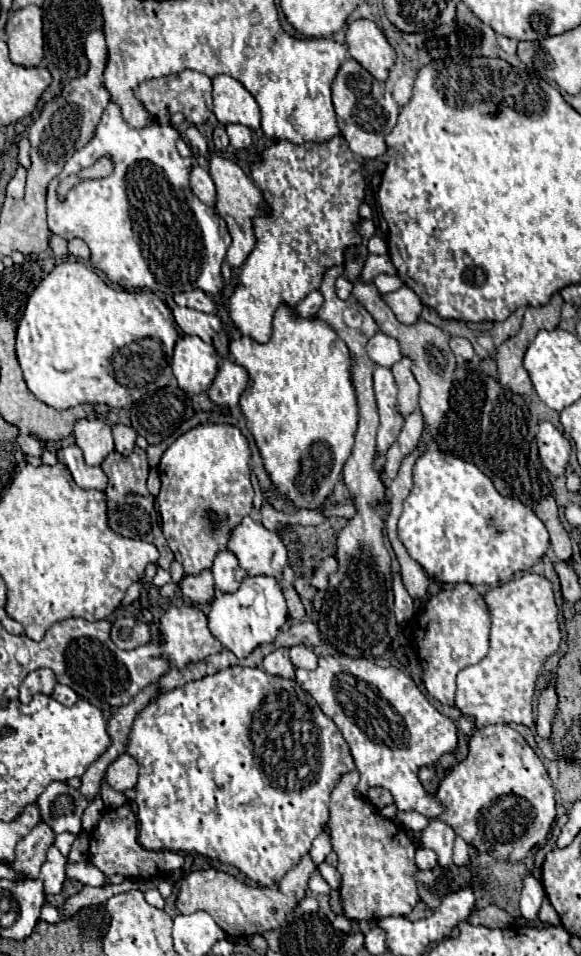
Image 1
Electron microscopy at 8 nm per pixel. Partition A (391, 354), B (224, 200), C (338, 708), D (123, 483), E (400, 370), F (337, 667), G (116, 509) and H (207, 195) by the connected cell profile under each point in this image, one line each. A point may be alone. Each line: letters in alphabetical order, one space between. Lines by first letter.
A
B
C F
D G
E
H

